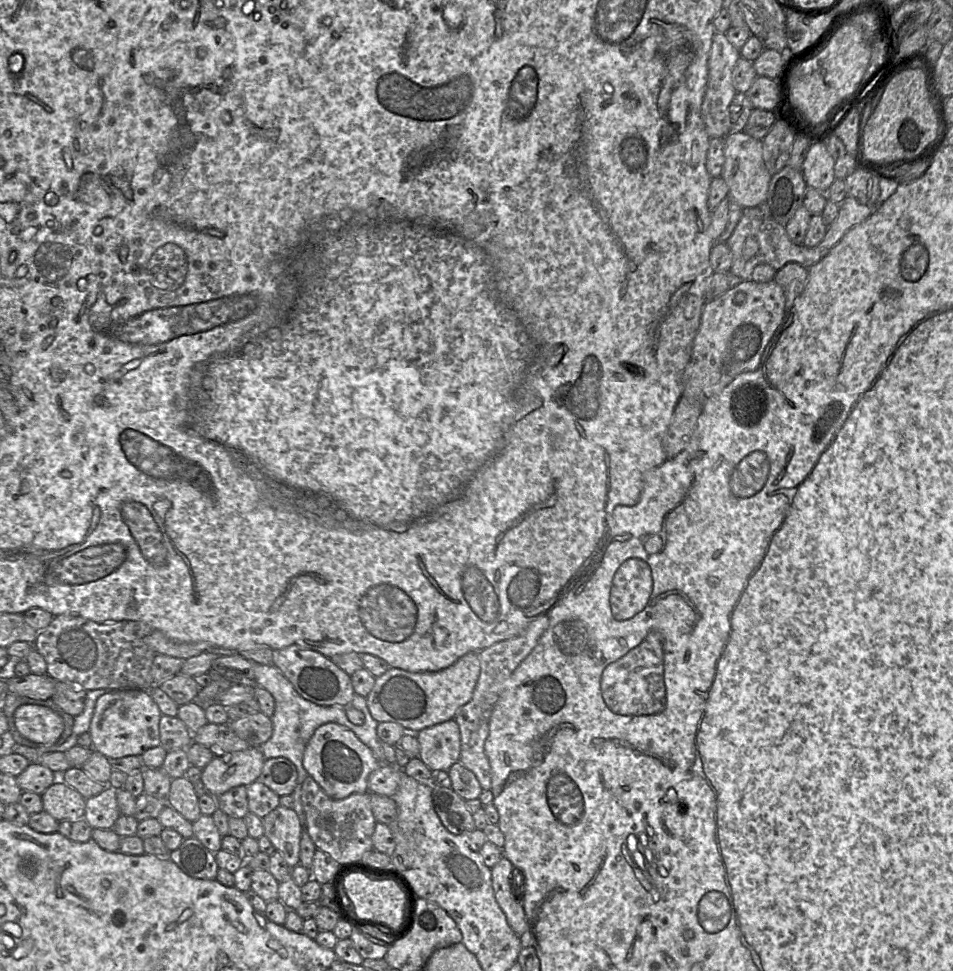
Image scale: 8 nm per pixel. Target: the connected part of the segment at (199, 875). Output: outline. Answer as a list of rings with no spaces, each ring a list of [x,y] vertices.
[[[195,837],[184,839],[181,845],[170,853],[170,860],[186,875],[196,879],[215,880],[219,869],[215,853]]]

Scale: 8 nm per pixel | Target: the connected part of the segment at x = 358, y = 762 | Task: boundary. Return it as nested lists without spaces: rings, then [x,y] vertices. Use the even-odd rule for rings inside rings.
[[[329,722],[319,726],[310,738],[303,755],[303,767],[329,797],[344,799],[353,793],[368,792],[368,776],[379,767],[379,761],[348,727]]]

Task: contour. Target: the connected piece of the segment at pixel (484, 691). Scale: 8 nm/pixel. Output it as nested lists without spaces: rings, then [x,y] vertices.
[[[540,615],[531,621],[519,635],[499,641],[478,652],[480,675],[475,685],[472,698],[457,710],[454,719],[460,730],[461,747],[459,762],[475,774],[483,790],[491,789],[491,767],[484,750],[484,744],[489,734],[489,721],[493,708],[507,680],[519,664],[534,649],[540,637],[547,630],[548,625],[548,615]]]

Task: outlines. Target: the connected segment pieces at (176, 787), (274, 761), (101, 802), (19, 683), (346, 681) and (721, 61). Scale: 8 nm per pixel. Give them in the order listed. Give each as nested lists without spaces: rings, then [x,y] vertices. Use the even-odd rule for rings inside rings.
[[[186,777],[172,779],[167,805],[191,823],[202,815],[193,784]]]
[[[277,757],[265,760],[258,781],[281,797],[292,795],[297,778],[295,765],[287,758]]]
[[[106,786],[97,796],[86,799],[84,819],[93,829],[112,829],[120,815],[117,791],[109,786]]]
[[[30,673],[23,677],[14,676],[7,680],[7,693],[45,700],[53,696],[56,682],[47,673],[41,675]]]
[[[297,645],[273,650],[273,666],[284,674],[304,699],[322,706],[351,706],[354,695],[351,676],[319,652],[305,650]]]
[[[716,32],[712,40],[708,83],[701,106],[702,118],[710,138],[725,138],[731,132],[729,105],[737,93],[732,84],[732,71],[740,57],[740,51],[728,41],[725,33]]]

